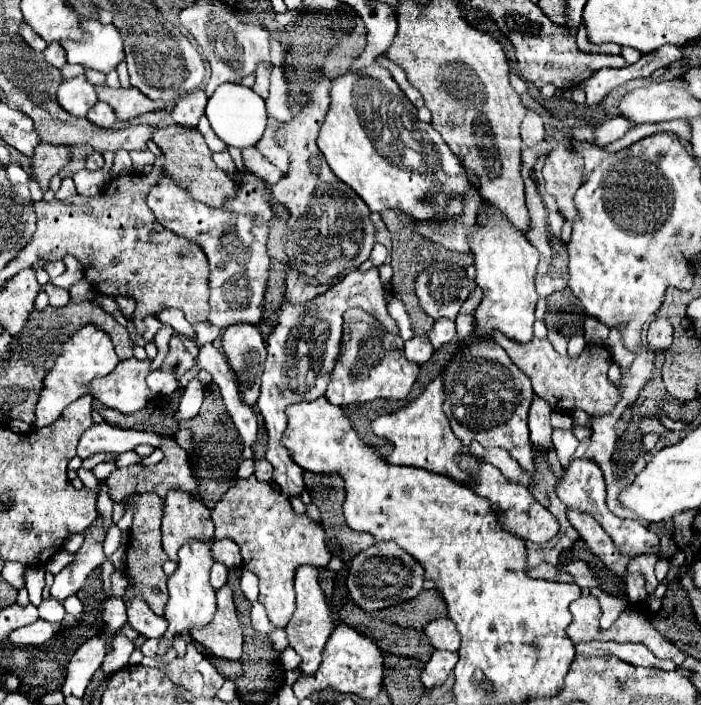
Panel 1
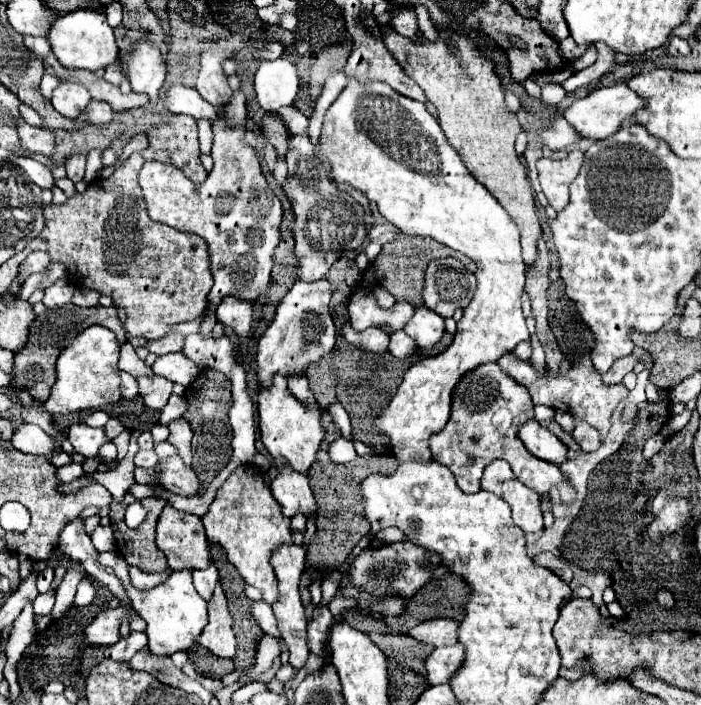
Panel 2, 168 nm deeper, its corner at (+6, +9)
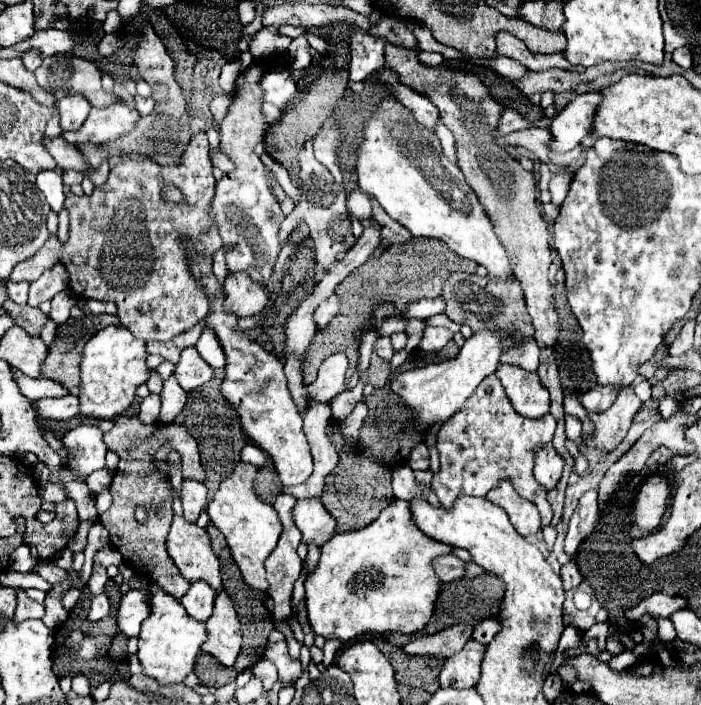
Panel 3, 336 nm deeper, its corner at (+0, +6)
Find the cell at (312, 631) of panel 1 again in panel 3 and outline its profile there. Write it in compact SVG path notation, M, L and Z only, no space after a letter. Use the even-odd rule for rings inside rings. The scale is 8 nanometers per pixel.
M281 493L281 495L277 497L275 505L273 505L275 511L279 513L279 521L281 521L281 525L283 525L283 533L281 533L281 537L279 537L277 547L275 547L273 553L265 559L267 581L269 581L267 595L269 595L269 597L273 599L273 603L275 603L275 611L273 611L275 621L289 621L289 617L291 617L291 593L293 593L293 585L295 585L295 581L297 581L297 577L299 577L299 573L301 573L301 567L303 567L303 561L301 561L299 555L297 555L297 547L299 547L299 543L301 543L301 533L299 533L299 529L297 529L297 525L295 525L295 521L293 521L293 515L291 515L295 503L297 503L295 497Z

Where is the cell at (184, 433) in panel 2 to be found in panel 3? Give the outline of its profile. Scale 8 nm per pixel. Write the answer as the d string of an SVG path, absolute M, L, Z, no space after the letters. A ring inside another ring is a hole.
M119 415L115 419L115 427L109 433L105 433L105 445L121 457L111 484L113 503L99 519L101 525L109 531L111 547L115 547L123 555L125 563L129 563L139 577L159 585L165 593L171 593L175 599L181 599L191 583L183 579L183 575L179 573L179 569L175 567L175 563L171 561L165 549L165 539L173 519L173 509L171 509L173 495L171 495L167 461L169 461L169 453L177 451L181 455L183 479L204 482L206 473L201 465L197 443L183 425L177 423L143 425L137 417ZM139 503L145 505L149 515L147 523L143 525L139 525L133 517L135 505Z

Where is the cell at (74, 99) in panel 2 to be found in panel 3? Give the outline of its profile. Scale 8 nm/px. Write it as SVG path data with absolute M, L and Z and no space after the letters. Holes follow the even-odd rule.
M67 95L59 99L57 103L59 109L59 125L63 131L75 131L83 125L91 111L91 103L87 103L85 97L81 95Z

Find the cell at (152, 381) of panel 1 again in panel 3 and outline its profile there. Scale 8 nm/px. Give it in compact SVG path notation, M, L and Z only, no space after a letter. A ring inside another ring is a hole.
M187 347L175 365L175 377L185 391L193 391L213 377L213 369L201 359L195 347Z

